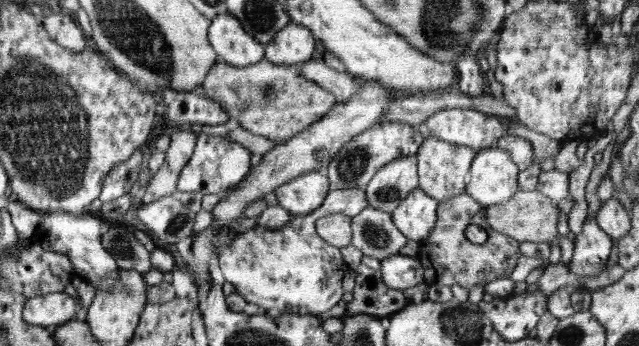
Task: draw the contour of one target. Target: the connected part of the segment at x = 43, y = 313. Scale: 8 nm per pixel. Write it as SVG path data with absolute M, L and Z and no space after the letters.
M65 292L35 296L26 303L25 320L38 327L56 327L74 321L78 308L82 308L80 300Z

